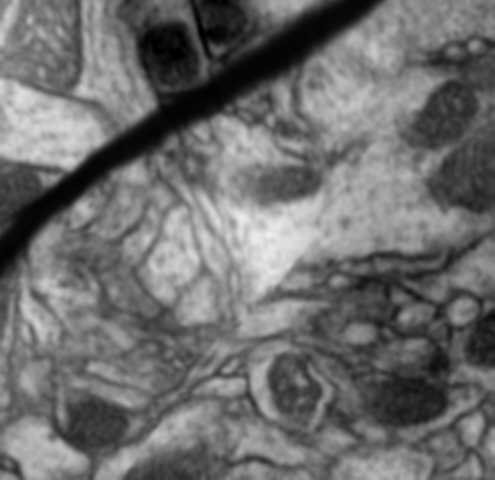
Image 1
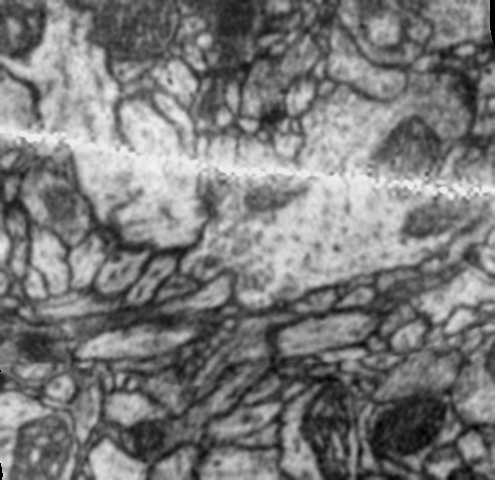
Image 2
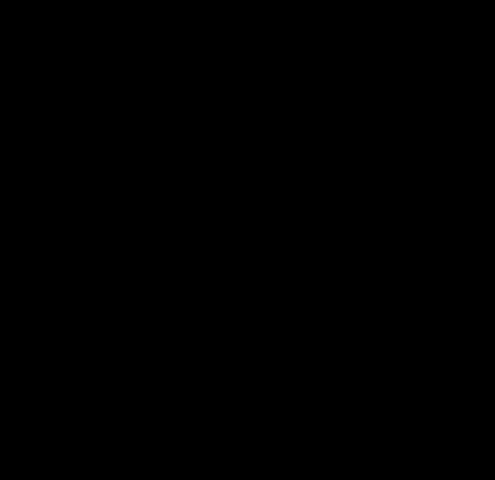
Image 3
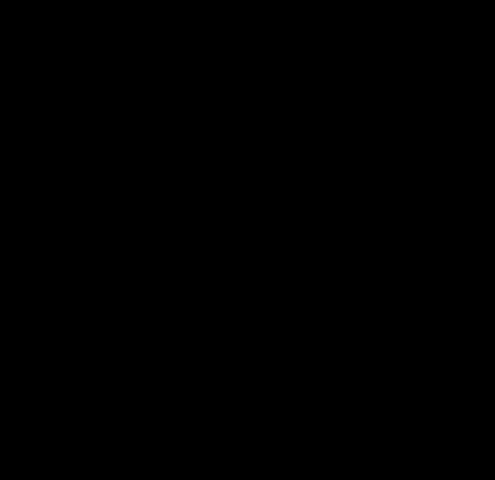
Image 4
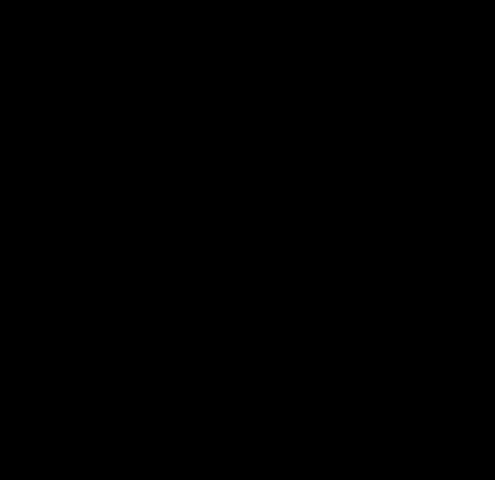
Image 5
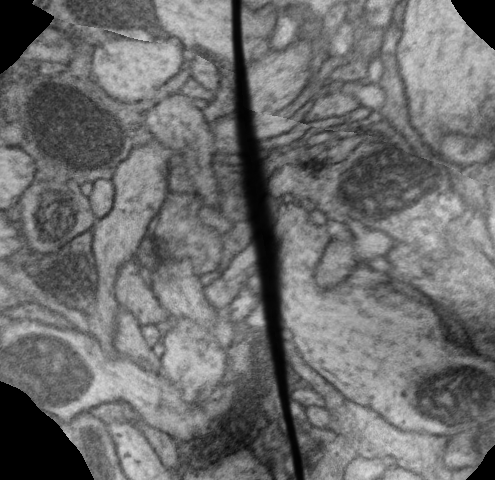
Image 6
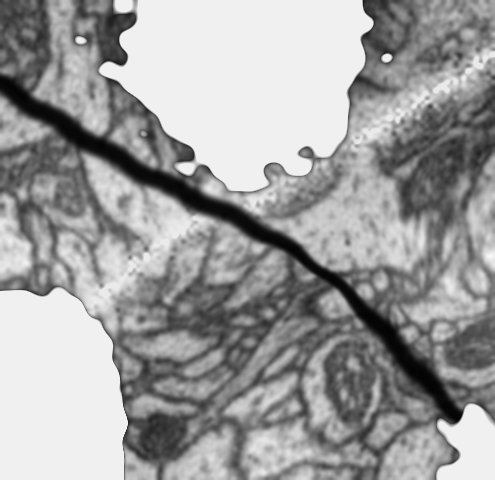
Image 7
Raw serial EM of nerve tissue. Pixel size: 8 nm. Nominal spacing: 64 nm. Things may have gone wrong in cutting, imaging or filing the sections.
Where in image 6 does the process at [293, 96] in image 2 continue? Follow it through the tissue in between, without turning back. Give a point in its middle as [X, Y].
[338, 264]

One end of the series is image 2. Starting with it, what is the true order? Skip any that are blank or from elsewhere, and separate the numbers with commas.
2, 7, 1, 6

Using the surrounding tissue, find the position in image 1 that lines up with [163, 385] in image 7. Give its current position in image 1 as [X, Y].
[95, 369]

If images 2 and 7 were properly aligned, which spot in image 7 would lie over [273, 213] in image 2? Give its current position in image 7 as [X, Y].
[289, 222]

